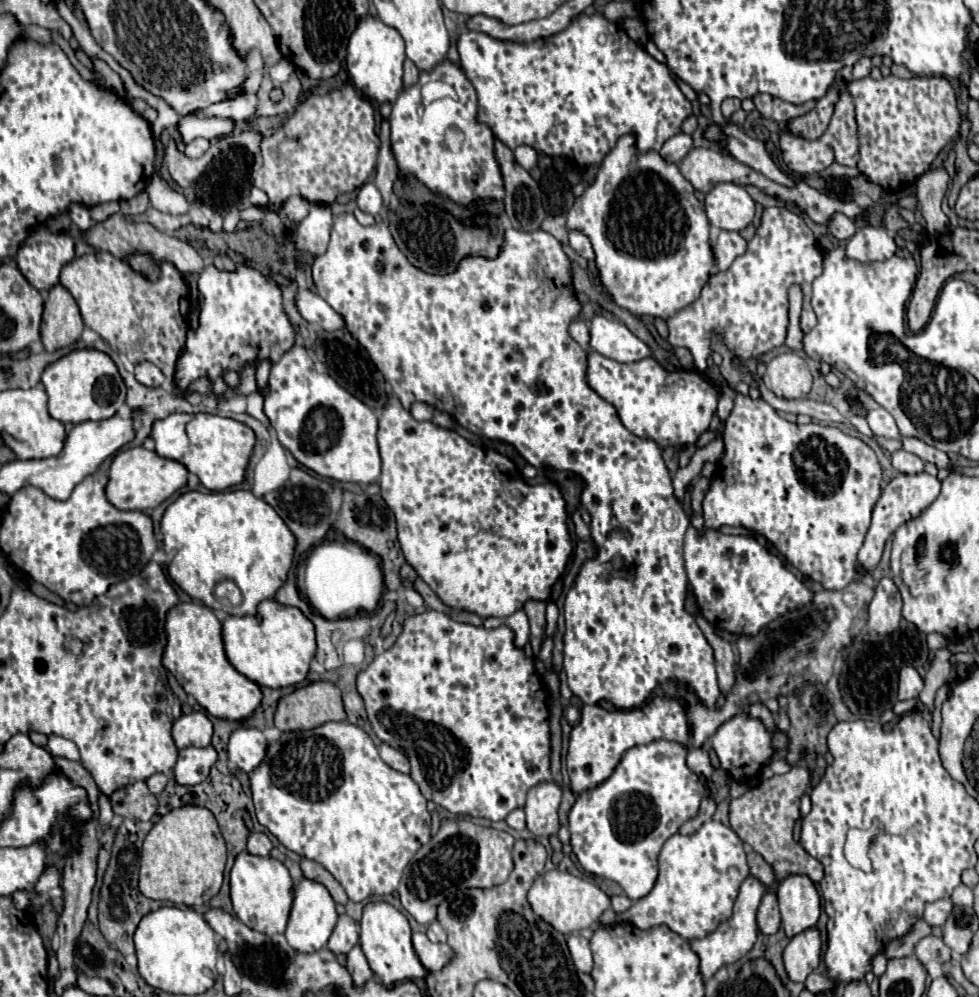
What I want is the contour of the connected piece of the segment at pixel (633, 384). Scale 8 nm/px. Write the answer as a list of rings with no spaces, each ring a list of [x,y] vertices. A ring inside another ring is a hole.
[[[592,352],[588,356],[588,384],[592,390],[596,390],[606,402],[610,402],[616,408],[622,424],[632,434],[654,440],[660,448],[666,448],[666,446],[680,448],[686,444],[694,444],[698,436],[710,428],[710,420],[716,414],[716,404],[718,404],[718,388],[702,372],[698,370],[668,372],[652,356],[640,362],[620,364],[616,360],[600,356],[598,352]]]

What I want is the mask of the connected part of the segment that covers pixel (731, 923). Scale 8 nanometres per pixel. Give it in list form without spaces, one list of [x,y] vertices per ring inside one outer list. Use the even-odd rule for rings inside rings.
[[[748,876],[742,886],[740,886],[740,894],[736,898],[736,904],[734,904],[734,914],[730,920],[722,922],[718,926],[716,932],[708,934],[706,938],[700,938],[700,940],[692,940],[692,950],[700,956],[700,972],[704,976],[704,980],[708,980],[710,976],[714,976],[714,972],[720,968],[720,966],[726,966],[726,964],[732,964],[736,960],[740,960],[756,942],[756,936],[758,936],[758,926],[756,926],[756,910],[760,906],[760,900],[766,892],[766,886],[756,880],[754,876]]]

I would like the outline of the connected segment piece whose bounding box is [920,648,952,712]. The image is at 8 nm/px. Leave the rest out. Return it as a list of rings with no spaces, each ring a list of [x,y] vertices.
[[[944,648],[944,650],[936,650],[936,660],[932,662],[930,670],[926,672],[926,680],[924,680],[924,690],[920,692],[920,702],[930,710],[934,712],[934,696],[936,696],[936,690],[948,682],[948,676],[950,676],[950,652]]]

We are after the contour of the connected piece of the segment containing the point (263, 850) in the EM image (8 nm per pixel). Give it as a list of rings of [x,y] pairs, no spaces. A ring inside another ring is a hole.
[[[252,832],[248,836],[248,852],[250,854],[256,854],[256,856],[268,856],[272,850],[272,842],[266,834],[260,834],[260,832]]]

